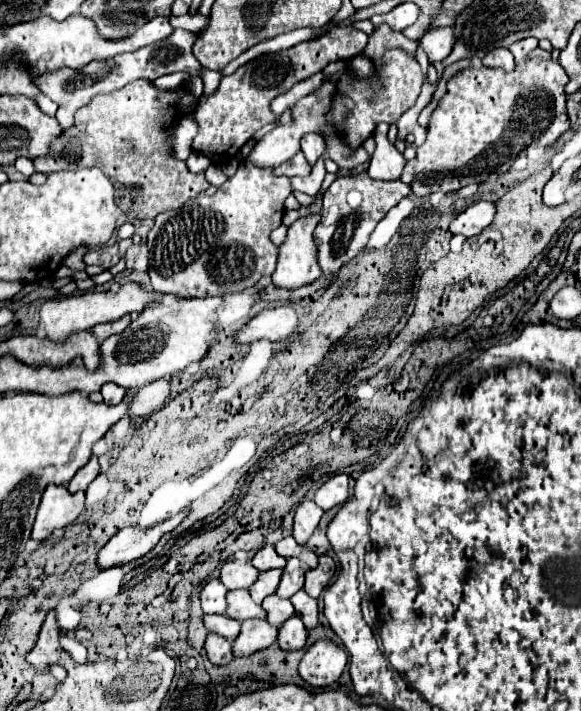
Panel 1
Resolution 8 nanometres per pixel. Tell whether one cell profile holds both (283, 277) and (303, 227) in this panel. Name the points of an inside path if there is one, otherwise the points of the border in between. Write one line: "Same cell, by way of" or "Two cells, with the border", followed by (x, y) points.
Same cell, by way of (293, 252)

